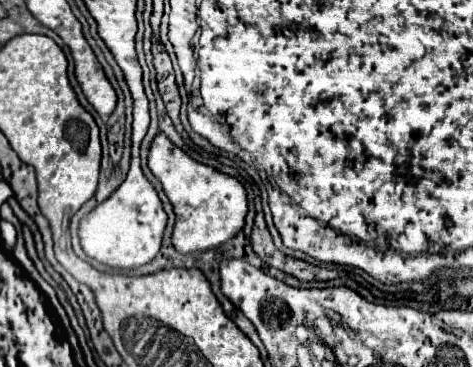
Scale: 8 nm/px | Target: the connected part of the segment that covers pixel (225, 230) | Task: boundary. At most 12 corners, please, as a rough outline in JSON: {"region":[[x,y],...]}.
{"region":[[163,132],[149,168],[175,210],[173,246],[203,252],[245,224],[239,180]]}

